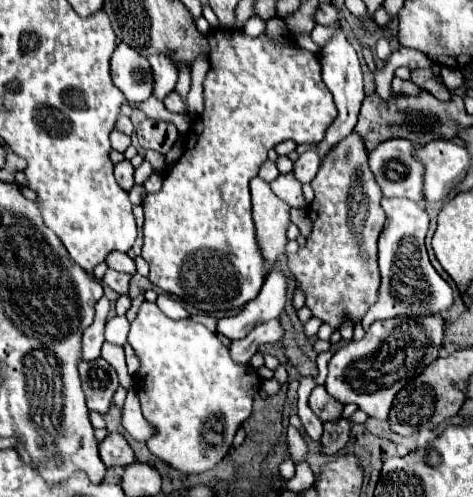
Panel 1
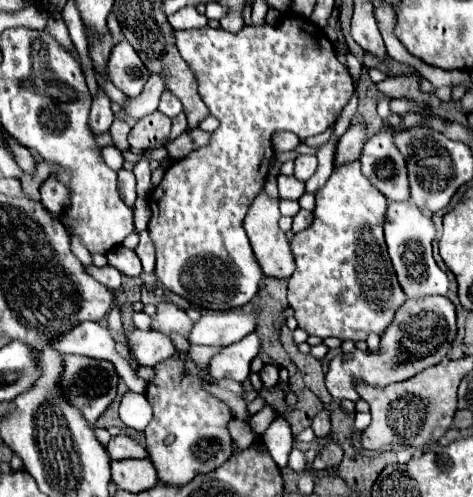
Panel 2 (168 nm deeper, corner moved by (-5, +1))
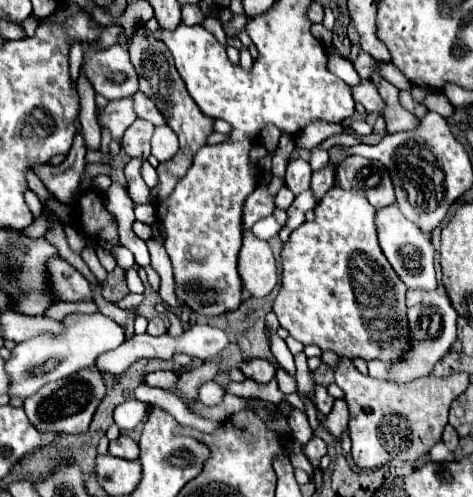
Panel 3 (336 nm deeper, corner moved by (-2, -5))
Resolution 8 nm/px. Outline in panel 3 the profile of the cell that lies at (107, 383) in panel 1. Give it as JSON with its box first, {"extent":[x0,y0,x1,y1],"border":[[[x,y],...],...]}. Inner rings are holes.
{"extent":[23,366,105,436],"border":[[[95,366],[89,370],[81,370],[77,374],[71,374],[67,378],[55,380],[45,384],[39,392],[29,396],[23,404],[29,422],[39,432],[53,432],[57,436],[69,436],[69,434],[83,434],[89,428],[89,422],[93,418],[93,410],[97,410],[97,402],[105,396],[105,384],[101,372],[97,372]]]}

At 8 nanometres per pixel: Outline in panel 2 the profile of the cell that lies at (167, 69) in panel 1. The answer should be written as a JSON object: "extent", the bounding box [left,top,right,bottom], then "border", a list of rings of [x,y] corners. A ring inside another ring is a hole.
{"extent":[124,74,166,120],"border":[[[152,74],[150,80],[146,82],[144,90],[140,96],[132,98],[130,104],[124,108],[134,120],[140,120],[142,116],[148,116],[152,112],[158,110],[158,102],[160,102],[160,96],[162,92],[166,90],[166,80],[162,74]]]}

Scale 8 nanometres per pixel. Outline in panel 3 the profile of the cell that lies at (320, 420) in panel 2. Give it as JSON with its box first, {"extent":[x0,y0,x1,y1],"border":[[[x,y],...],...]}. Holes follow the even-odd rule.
{"extent":[303,436,327,468],"border":[[[313,436],[313,438],[303,446],[303,452],[305,452],[305,456],[309,458],[311,466],[313,466],[313,468],[319,468],[321,458],[327,454],[327,444],[325,444],[321,438]]]}

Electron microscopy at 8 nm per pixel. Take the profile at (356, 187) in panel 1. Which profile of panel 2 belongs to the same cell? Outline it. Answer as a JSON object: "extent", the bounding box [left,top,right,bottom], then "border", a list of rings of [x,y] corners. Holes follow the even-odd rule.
{"extent":[288,160,404,340],"border":[[[354,160],[354,162],[348,162],[348,164],[342,164],[342,166],[336,166],[336,172],[332,172],[332,176],[326,180],[326,184],[316,192],[316,208],[314,208],[314,222],[310,224],[310,228],[306,228],[304,232],[300,234],[294,234],[294,238],[290,240],[290,248],[292,248],[292,254],[294,254],[294,260],[296,260],[296,270],[294,274],[290,276],[288,280],[288,302],[290,306],[296,310],[296,320],[298,320],[298,326],[304,328],[308,334],[312,336],[320,336],[320,338],[328,338],[328,336],[336,336],[340,340],[366,340],[368,332],[376,332],[376,334],[382,334],[384,328],[392,322],[392,316],[396,312],[396,308],[404,302],[404,292],[396,280],[396,274],[394,274],[394,268],[392,268],[392,262],[390,262],[390,256],[386,252],[386,242],[384,242],[384,234],[382,234],[382,226],[384,226],[384,216],[386,216],[386,198],[384,194],[378,190],[378,188],[372,188],[372,182],[368,182],[368,178],[362,174],[360,170],[360,162]]]}

